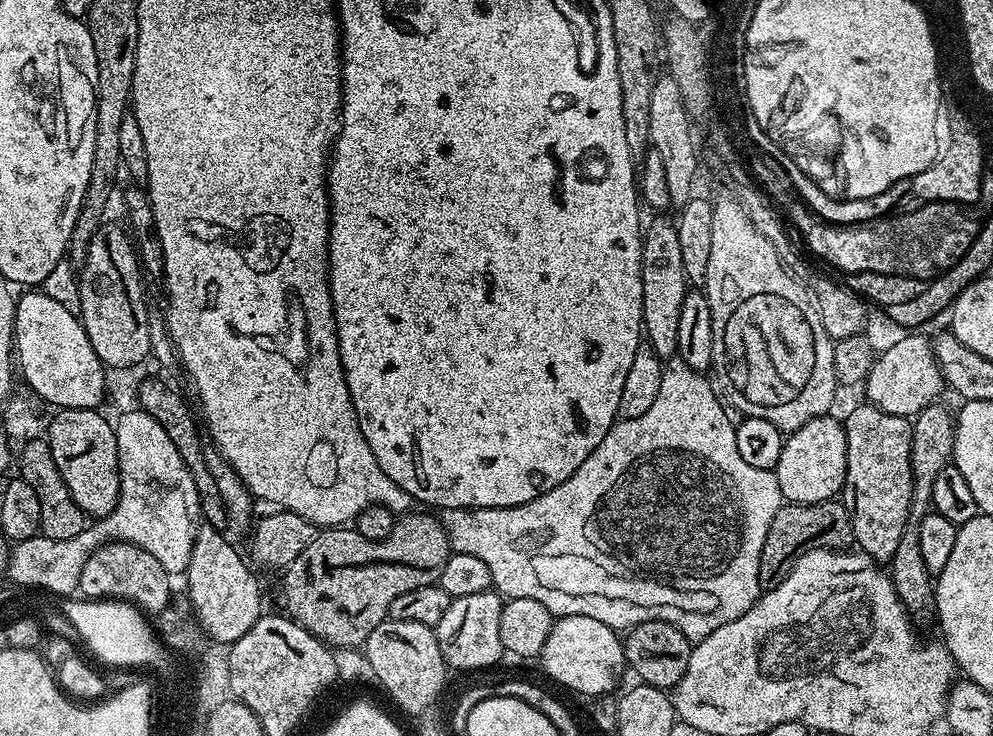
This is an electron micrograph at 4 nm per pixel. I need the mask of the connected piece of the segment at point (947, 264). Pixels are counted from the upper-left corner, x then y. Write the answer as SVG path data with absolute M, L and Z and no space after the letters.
M921 203L915 208L914 212L898 213L899 211L897 211L895 214L865 224L846 225L814 222L812 212L805 210L793 215L790 218L790 224L793 224L804 235L809 250L818 259L825 260L832 268L841 268L841 273L873 272L874 274L892 274L892 270L900 270L900 275L927 282L953 268L964 257L966 250L972 248L976 236L973 233L972 224L969 224L968 220L964 220L954 208L944 207L944 205L933 205L927 208L925 203Z

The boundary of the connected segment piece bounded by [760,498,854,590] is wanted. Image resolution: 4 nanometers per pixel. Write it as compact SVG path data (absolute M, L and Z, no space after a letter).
M839 499L823 500L813 504L784 505L774 514L770 530L766 530L766 542L762 546L760 559L760 587L767 590L778 586L790 574L792 567L810 550L848 550L853 547L852 514L847 503Z

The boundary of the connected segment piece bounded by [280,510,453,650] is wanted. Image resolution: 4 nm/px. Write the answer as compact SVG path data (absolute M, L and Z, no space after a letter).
M416 510L401 515L389 536L382 541L368 541L352 526L325 527L317 531L314 542L310 542L310 546L306 546L306 550L302 550L302 554L298 554L298 558L294 558L294 562L283 569L281 576L284 577L280 580L283 611L311 636L317 636L333 649L359 649L370 638L370 634L374 634L376 627L389 619L388 611L394 598L437 583L451 554L452 543L439 519L435 515L419 516Z

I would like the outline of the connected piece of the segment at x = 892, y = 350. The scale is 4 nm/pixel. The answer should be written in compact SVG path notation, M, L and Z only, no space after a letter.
M904 334L901 340L896 340L884 353L877 355L872 361L872 369L868 371L868 378L862 385L867 403L872 404L878 410L895 416L916 417L926 406L937 403L941 399L940 391L945 391L946 385L940 367L936 361L936 355L932 349L931 339L924 334Z

